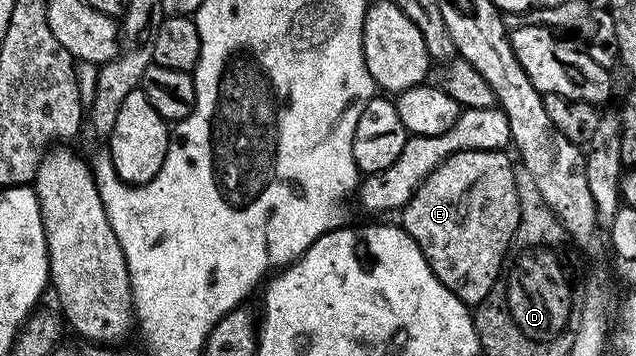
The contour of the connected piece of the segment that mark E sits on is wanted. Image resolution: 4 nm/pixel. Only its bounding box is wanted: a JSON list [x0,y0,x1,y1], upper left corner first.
[399,150,521,308]

